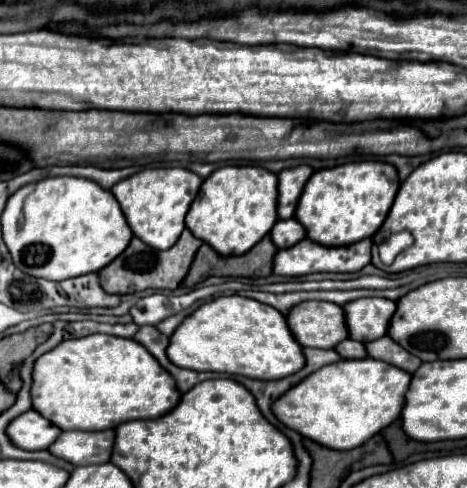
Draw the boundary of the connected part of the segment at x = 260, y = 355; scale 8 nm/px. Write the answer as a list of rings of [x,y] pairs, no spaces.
[[[217,297],[195,309],[173,331],[167,349],[169,361],[193,371],[215,371],[251,379],[281,379],[305,365],[303,349],[289,333],[285,315],[255,299]]]

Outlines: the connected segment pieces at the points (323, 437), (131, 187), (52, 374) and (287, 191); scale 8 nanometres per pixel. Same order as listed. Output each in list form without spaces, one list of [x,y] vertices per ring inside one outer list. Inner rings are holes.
[[[371,357],[341,359],[291,387],[273,403],[273,413],[285,427],[327,449],[355,449],[399,419],[409,381],[409,373],[393,365],[377,365],[377,359]]]
[[[159,167],[159,169],[143,169],[117,185],[113,185],[111,193],[119,201],[131,231],[135,237],[145,241],[153,249],[169,249],[177,243],[185,229],[185,215],[199,193],[203,179],[189,169],[183,167]]]
[[[87,335],[81,339],[61,341],[55,349],[43,353],[33,365],[31,401],[33,409],[57,425],[61,431],[81,429],[93,431],[91,427],[115,429],[117,425],[133,419],[155,419],[169,413],[181,399],[173,377],[157,365],[155,357],[133,339],[113,335]]]
[[[297,165],[279,173],[279,219],[291,219],[295,215],[303,187],[311,175],[313,169],[309,165]]]

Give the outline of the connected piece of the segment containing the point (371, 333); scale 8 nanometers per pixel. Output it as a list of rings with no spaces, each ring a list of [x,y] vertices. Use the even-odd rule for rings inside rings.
[[[365,297],[345,303],[343,309],[345,309],[345,325],[349,325],[349,337],[367,343],[387,333],[389,321],[395,311],[395,301]]]

